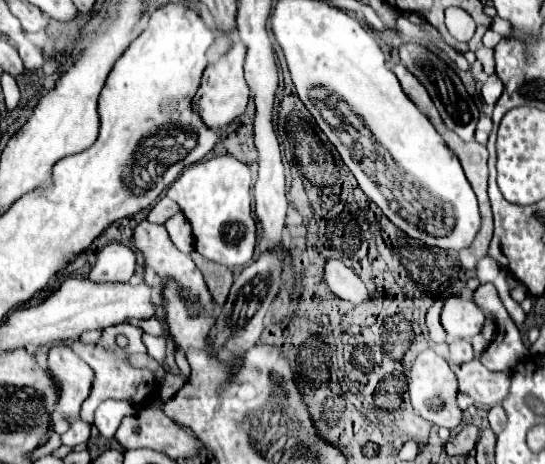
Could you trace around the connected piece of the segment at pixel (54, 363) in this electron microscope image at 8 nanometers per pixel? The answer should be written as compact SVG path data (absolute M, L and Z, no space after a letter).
M57 345L49 349L49 375L55 379L59 399L55 411L69 423L79 421L79 411L93 383L91 367L77 357L71 347Z

